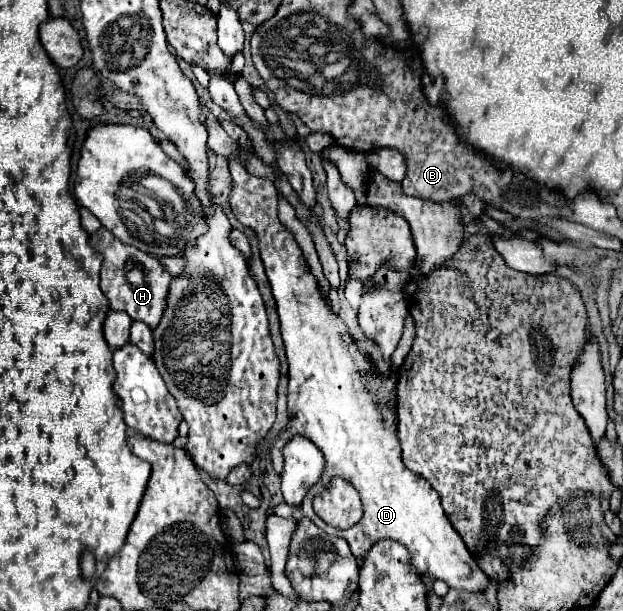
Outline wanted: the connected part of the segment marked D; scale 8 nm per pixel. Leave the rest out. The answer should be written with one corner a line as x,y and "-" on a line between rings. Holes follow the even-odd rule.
230,154
228,156
228,168
232,176
232,192
230,192
230,208
234,216
238,218
240,224
252,228
258,238
258,248
260,248
260,258
266,270
266,276
270,280
270,288
276,300
276,310
280,318
280,330
282,330
282,340
286,346
286,356
288,356
288,426
278,434
272,446
272,466
278,474
282,474
284,462
282,462
282,448
292,436
304,436
310,442
316,444
318,450
322,450
326,464
324,464
324,474
320,480
308,490
308,494
302,500
302,516
310,518
318,528
322,528
326,534
332,536
342,536
348,544
356,560
360,562
364,558
364,552
382,538
398,540
404,544
412,556
412,564
418,568
420,574
430,574
436,580
444,580
450,588
462,588
468,592
480,592
488,586
488,576
478,568
478,562
470,554
470,550
464,546
464,540
460,534
452,528
448,516
444,514
440,506
438,492
418,474
408,470
402,462
402,450
400,442
396,436
396,384
398,376
396,372
382,372
378,370
368,356
358,350
352,334
348,332
346,324
340,320
340,316
332,310
332,304
328,298
322,296
318,280
312,276
300,246
294,240
294,234
278,220
278,192
274,184
268,178
254,176
246,170
244,160
240,154
-
342,476
348,480
362,498
364,504
364,516
358,524
354,524
348,530
338,530
322,522
314,510
312,510
312,498
316,492
322,492
324,486
334,478

